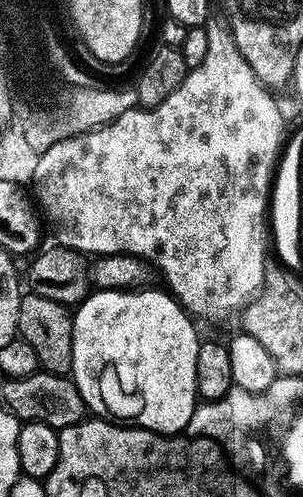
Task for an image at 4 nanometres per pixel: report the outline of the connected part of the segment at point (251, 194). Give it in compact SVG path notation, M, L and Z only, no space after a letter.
M224 25L206 26L209 35L209 51L201 67L190 70L187 77L179 84L179 89L154 107L136 107L125 111L115 121L89 130L87 133L67 137L55 142L48 150L38 154L34 165L35 193L55 228L55 237L64 249L74 249L80 255L110 255L121 253L128 257L137 257L148 266L156 265L168 281L169 292L192 318L203 321L227 321L231 316L242 314L243 310L262 293L263 276L269 264L269 202L271 200L272 180L276 174L281 150L285 145L283 137L283 113L274 101L266 85L262 85L253 75L253 67L245 63L241 51L237 51L237 43L230 30Z

